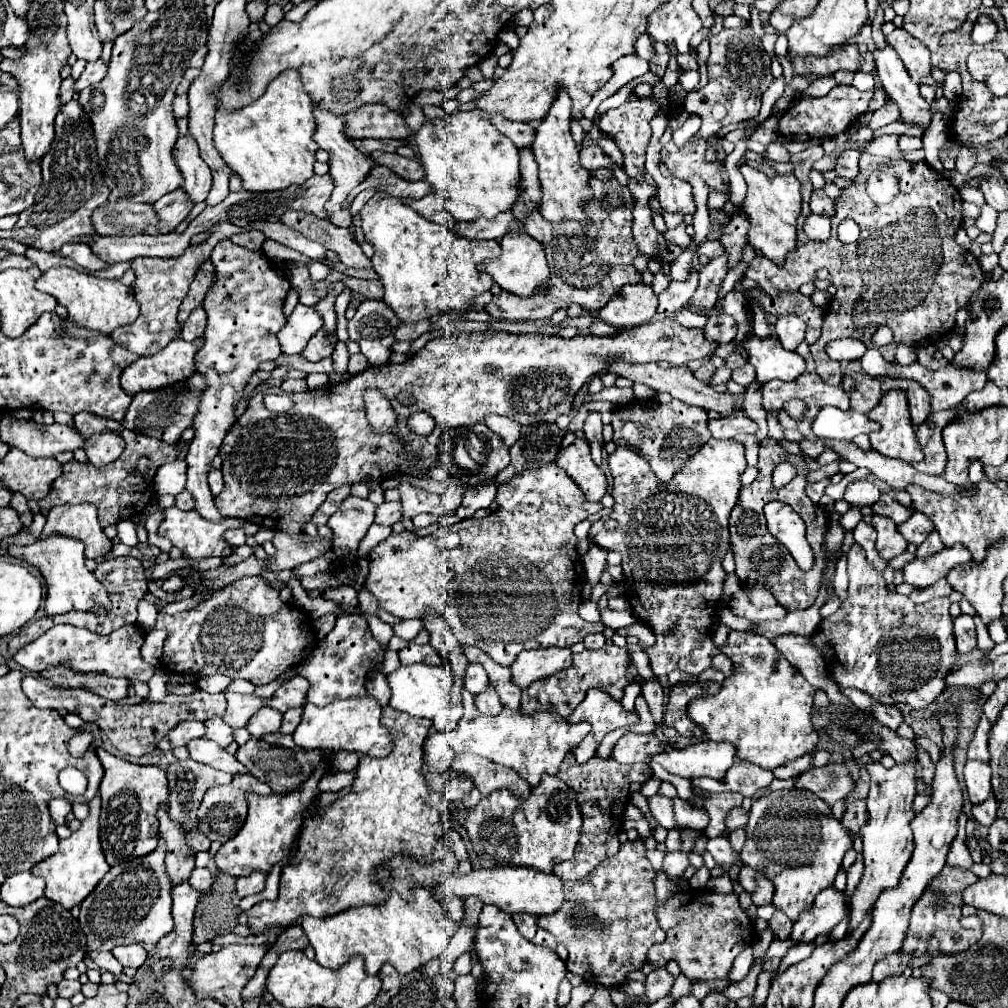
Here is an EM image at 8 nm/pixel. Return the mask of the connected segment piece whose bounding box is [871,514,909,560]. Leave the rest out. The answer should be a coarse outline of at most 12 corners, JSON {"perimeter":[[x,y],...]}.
{"perimeter":[[873,516],[877,552],[891,560],[905,552],[907,540],[891,518]]}

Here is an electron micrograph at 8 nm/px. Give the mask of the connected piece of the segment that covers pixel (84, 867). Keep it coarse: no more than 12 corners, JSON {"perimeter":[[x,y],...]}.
{"perimeter":[[101,798],[59,850],[31,868],[67,910],[109,870],[99,840]]}

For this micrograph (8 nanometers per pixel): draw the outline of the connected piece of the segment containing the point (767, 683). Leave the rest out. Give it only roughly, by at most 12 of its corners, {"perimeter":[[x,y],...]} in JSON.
{"perimeter":[[717,626],[719,694],[687,714],[775,770],[813,752],[817,690],[759,634]]}

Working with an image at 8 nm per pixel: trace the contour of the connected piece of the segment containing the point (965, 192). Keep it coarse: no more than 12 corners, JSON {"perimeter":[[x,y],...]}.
{"perimeter":[[965,186],[959,190],[965,202],[979,208],[987,204],[979,188]]}

